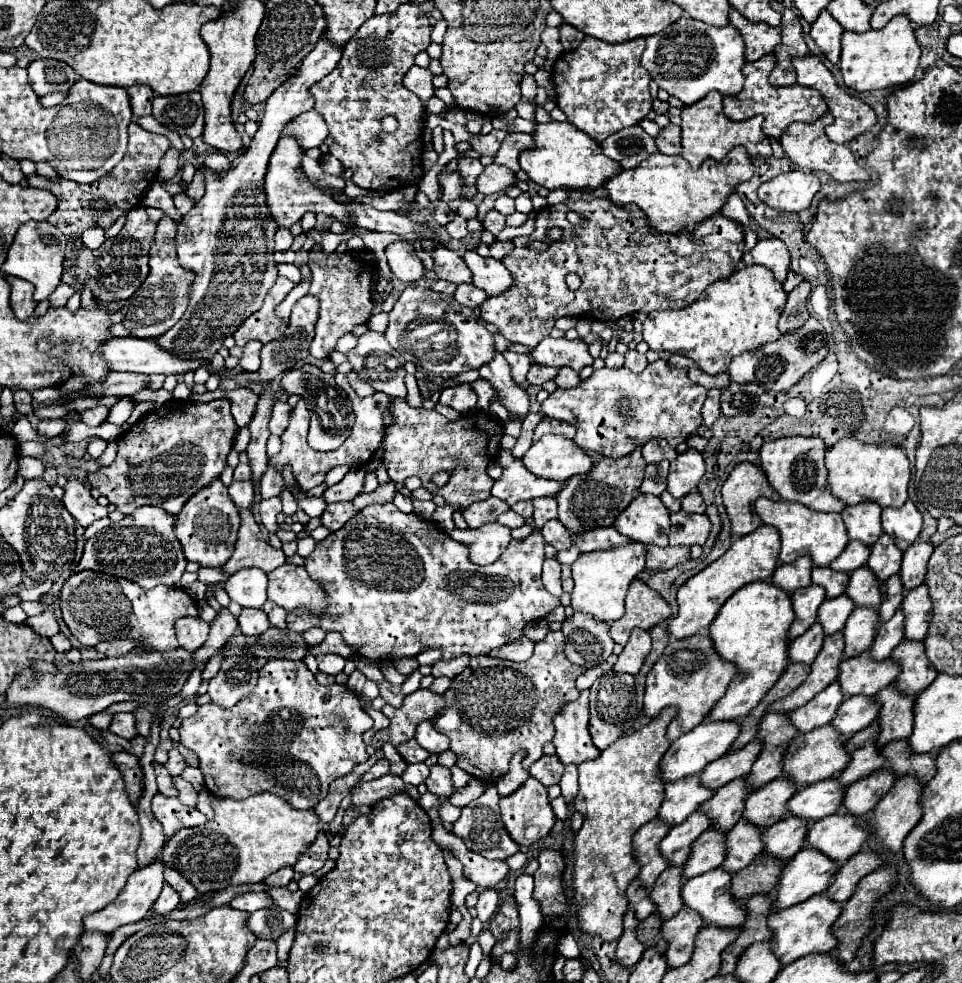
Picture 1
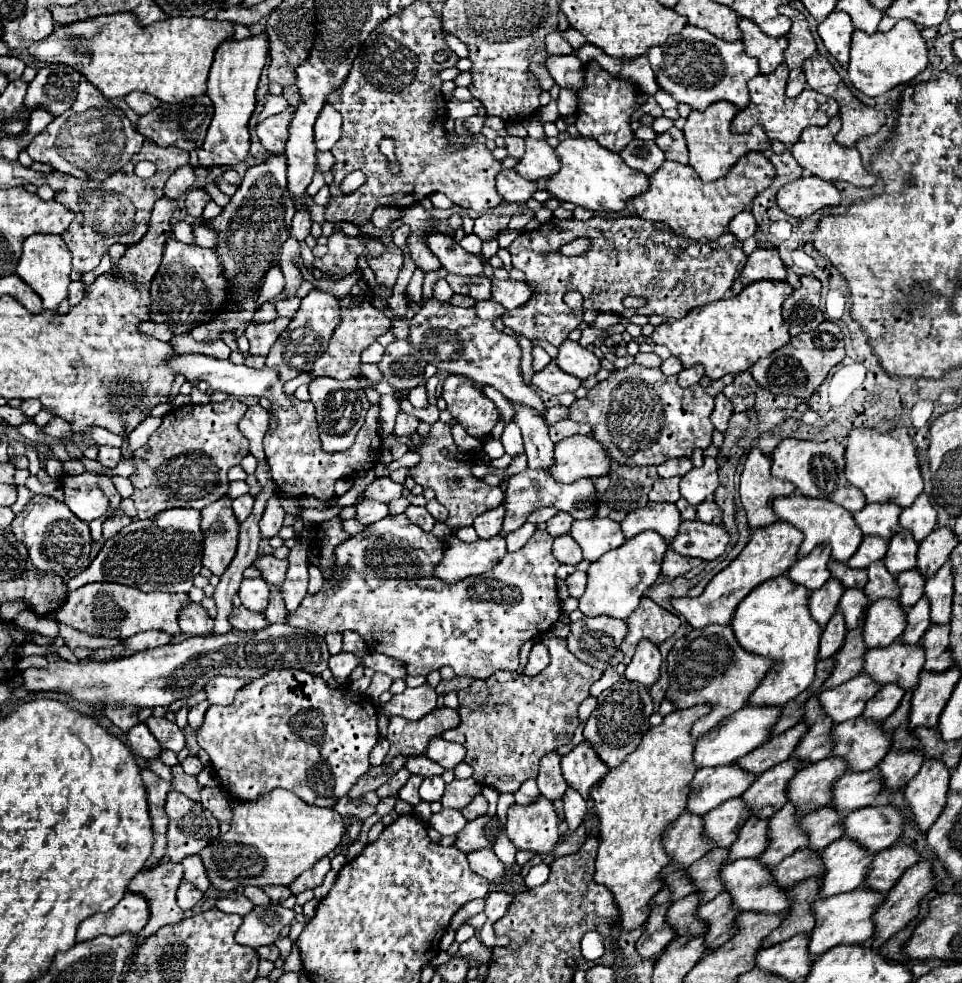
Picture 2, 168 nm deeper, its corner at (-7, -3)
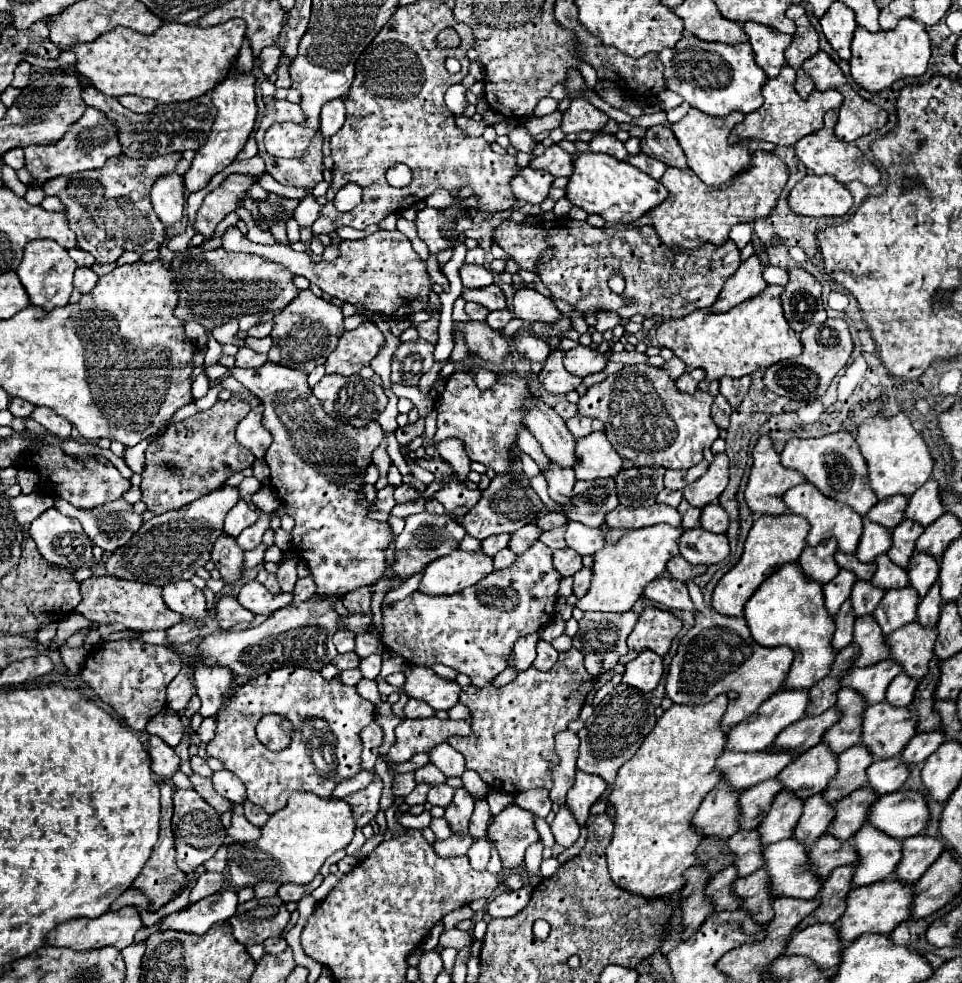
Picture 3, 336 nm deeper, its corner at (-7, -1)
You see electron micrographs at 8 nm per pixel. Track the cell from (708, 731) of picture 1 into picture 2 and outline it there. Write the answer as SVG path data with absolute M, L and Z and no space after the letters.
M743 707L737 711L737 715L731 715L725 723L717 725L713 731L709 731L705 737L701 737L695 743L695 765L701 767L717 767L717 765L727 765L737 761L739 757L751 753L753 749L761 747L763 743L769 741L769 735L773 731L773 725L781 719L783 709L781 707Z

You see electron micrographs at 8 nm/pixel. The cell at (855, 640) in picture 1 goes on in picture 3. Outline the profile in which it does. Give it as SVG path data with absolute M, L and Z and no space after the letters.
M911 587L887 591L879 601L877 609L873 611L873 617L877 619L883 635L887 637L889 633L917 619L917 605L919 605L919 595L913 593Z

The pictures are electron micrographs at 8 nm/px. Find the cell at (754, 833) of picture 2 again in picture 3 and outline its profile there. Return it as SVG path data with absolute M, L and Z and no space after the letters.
M785 789L777 793L769 809L769 815L765 815L757 827L761 845L767 847L781 839L789 839L801 817L801 807L803 807L803 801L797 799L791 791Z

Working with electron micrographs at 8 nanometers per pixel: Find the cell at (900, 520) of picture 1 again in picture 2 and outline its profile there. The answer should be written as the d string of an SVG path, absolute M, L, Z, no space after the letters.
M921 493L911 507L905 507L899 515L899 523L903 529L911 531L915 541L921 543L937 525L937 511L929 503L927 493Z

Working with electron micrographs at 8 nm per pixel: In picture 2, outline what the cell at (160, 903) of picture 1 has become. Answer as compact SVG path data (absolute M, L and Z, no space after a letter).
M181 883L179 891L177 891L177 903L183 911L189 911L193 909L201 899L205 897L203 891L199 891L193 883Z

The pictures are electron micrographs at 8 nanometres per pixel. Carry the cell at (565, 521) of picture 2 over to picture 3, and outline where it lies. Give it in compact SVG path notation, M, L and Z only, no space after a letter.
M565 525L555 527L555 529L551 529L551 531L543 531L543 535L541 535L539 539L541 539L547 547L551 547L551 549L563 549L563 547L567 547L563 535L565 535Z

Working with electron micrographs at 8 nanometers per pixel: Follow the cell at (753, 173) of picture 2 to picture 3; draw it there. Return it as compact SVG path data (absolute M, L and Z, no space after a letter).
M755 151L751 155L749 169L739 173L735 181L721 187L707 187L691 169L667 167L661 183L669 191L669 197L657 205L657 209L649 211L649 217L661 241L675 249L697 249L707 241L721 245L727 241L727 235L735 223L755 221L771 213L787 183L787 177L789 173L785 163L775 153L767 151Z

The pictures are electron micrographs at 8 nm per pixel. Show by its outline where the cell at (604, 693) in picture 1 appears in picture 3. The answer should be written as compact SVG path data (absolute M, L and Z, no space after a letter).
M619 683L603 701L595 707L593 715L585 721L585 727L577 733L581 739L577 767L585 773L595 773L607 783L615 781L617 769L629 761L635 751L641 747L645 735L655 727L655 709L651 697L633 689L625 683Z

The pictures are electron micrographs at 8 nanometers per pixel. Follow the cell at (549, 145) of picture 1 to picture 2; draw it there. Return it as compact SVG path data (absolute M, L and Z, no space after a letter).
M567 137L565 141L559 143L555 149L559 159L561 159L561 171L555 173L547 181L547 191L559 199L559 201L569 201L579 207L591 209L591 211L603 211L603 213L617 213L623 211L627 201L645 193L649 189L649 177L633 171L631 167L625 165L625 161L613 153L597 147L593 139L585 137Z

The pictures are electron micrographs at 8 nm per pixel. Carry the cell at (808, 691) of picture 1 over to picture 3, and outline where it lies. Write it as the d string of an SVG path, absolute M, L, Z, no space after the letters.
M873 615L857 617L853 641L861 649L861 655L857 657L853 667L869 667L869 665L879 663L889 657L889 647L885 643L885 637L883 637L877 621L873 619Z

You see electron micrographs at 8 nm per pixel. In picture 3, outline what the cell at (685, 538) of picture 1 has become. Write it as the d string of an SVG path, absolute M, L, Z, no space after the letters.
M695 527L695 529L685 529L679 541L679 551L685 561L697 565L713 565L721 563L729 555L729 541L725 535L709 533L707 529Z

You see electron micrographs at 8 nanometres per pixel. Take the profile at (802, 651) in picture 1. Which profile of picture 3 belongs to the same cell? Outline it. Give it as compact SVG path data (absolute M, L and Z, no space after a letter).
M845 601L839 609L839 613L835 615L835 633L833 633L833 641L831 641L835 651L847 647L853 641L853 621L855 621L855 613L851 609L851 603Z

